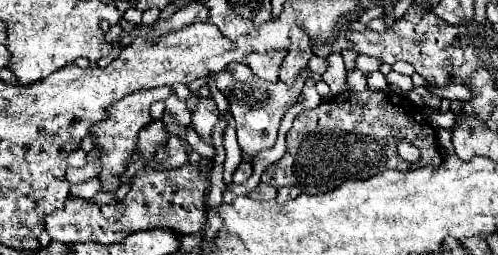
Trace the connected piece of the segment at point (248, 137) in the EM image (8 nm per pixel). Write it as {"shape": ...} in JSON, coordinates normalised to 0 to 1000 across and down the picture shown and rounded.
{"shape":[[[462,251],[454,259],[454,275],[426,290],[426,306],[434,314],[434,337],[442,361],[450,361],[450,376],[462,400],[462,439],[474,471],[474,518],[478,518],[478,565],[486,580],[490,604],[502,612],[502,635],[510,635],[510,620],[526,596],[550,573],[554,557],[554,525],[558,525],[558,494],[566,478],[566,455],[574,447],[574,431],[590,408],[594,376],[606,361],[606,337],[618,306],[622,275],[614,267],[590,322],[590,337],[574,337],[570,322],[534,322],[522,314],[498,259],[490,251]]]}

